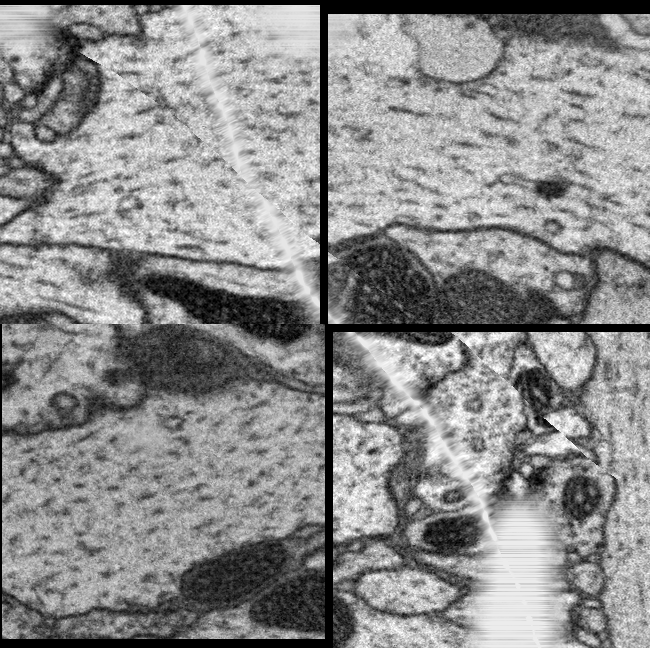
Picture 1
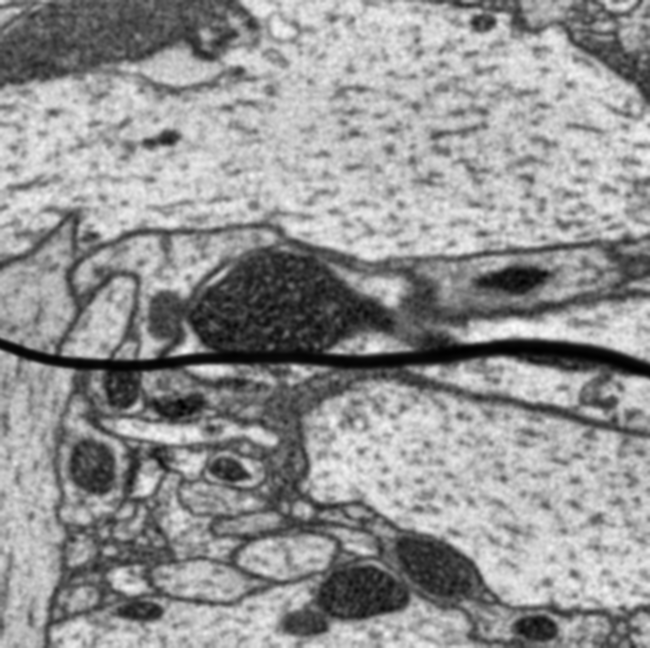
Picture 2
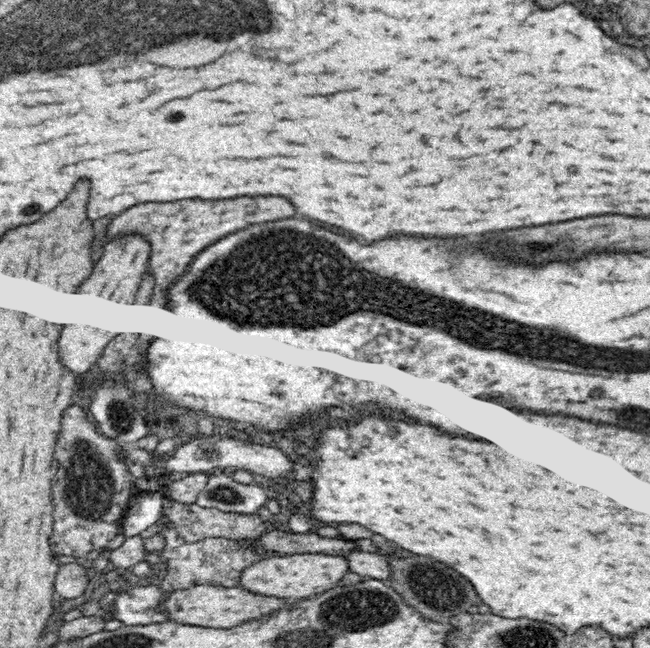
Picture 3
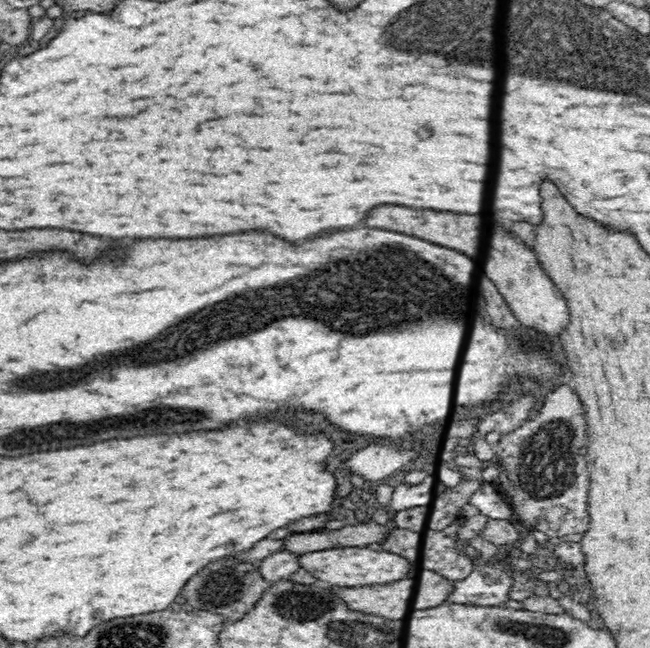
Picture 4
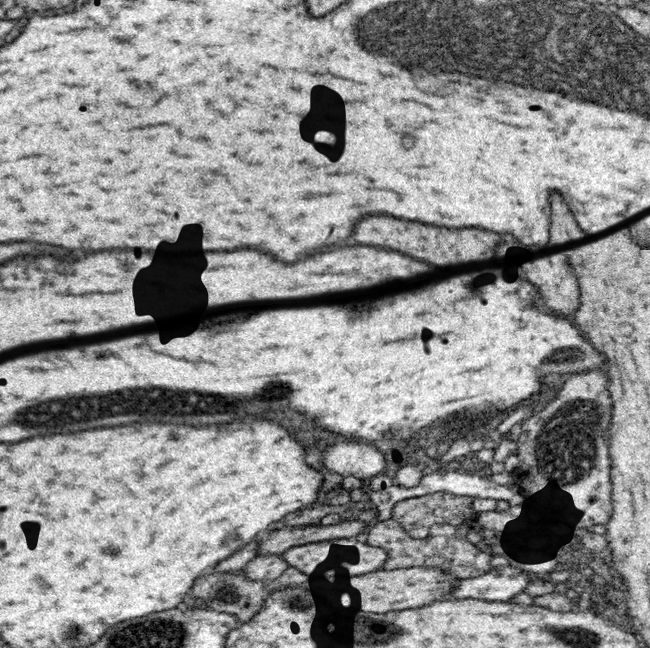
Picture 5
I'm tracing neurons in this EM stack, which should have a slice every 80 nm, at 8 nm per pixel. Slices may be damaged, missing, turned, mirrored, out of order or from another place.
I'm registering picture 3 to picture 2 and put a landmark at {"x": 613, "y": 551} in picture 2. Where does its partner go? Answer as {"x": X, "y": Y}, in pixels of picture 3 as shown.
{"x": 611, "y": 565}

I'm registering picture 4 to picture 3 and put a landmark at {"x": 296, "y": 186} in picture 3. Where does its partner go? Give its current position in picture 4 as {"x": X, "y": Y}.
{"x": 372, "y": 199}

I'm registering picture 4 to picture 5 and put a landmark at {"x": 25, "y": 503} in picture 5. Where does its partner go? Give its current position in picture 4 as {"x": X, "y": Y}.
{"x": 22, "y": 512}

